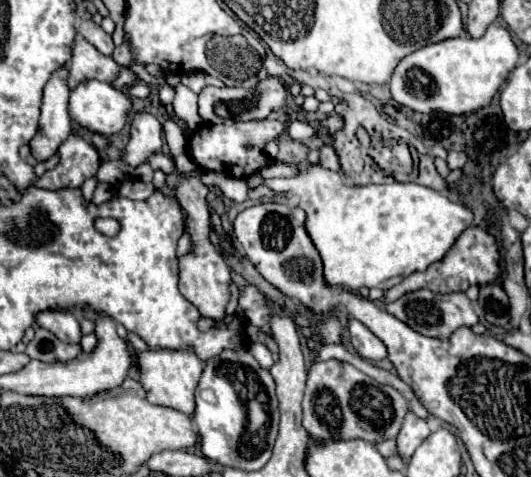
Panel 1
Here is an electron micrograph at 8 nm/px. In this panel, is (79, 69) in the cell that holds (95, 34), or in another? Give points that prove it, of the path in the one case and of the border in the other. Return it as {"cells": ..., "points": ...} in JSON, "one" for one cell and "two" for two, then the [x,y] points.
{"cells":"two","points":[[78,32],[84,35],[84,38],[87,38],[90,44],[96,46],[102,54],[113,56]]}

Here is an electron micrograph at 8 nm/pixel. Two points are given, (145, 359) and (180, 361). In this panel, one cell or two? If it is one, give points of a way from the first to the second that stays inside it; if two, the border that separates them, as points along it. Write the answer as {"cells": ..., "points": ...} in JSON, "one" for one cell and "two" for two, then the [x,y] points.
{"cells":"one","points":[[164,358],[176,362]]}

